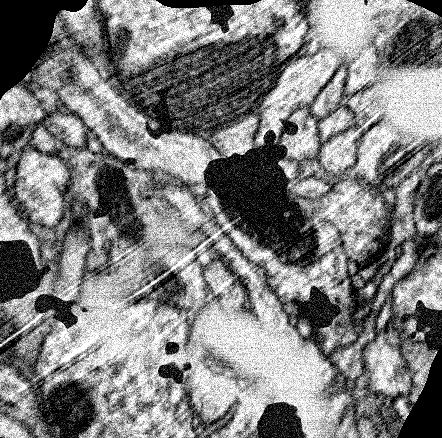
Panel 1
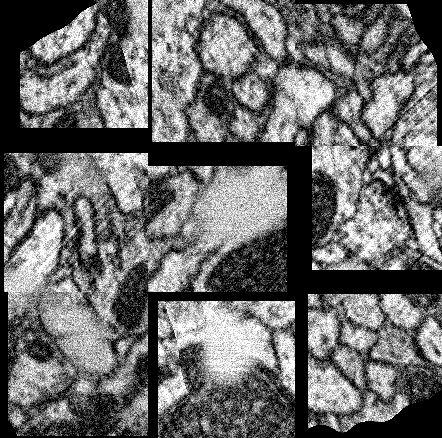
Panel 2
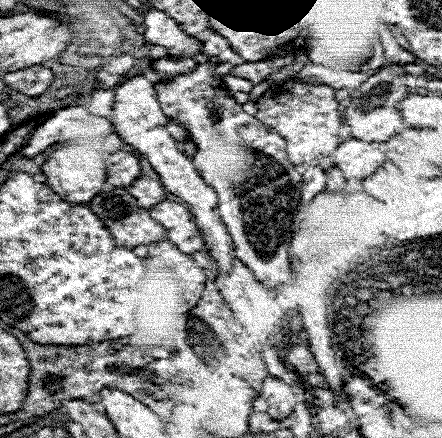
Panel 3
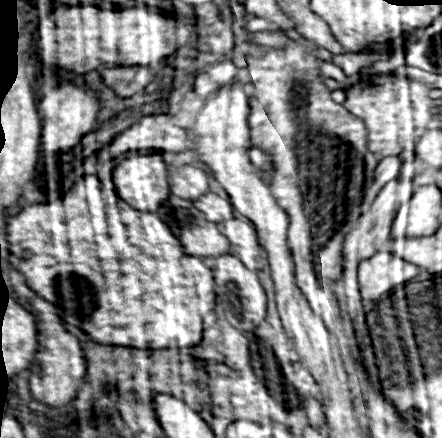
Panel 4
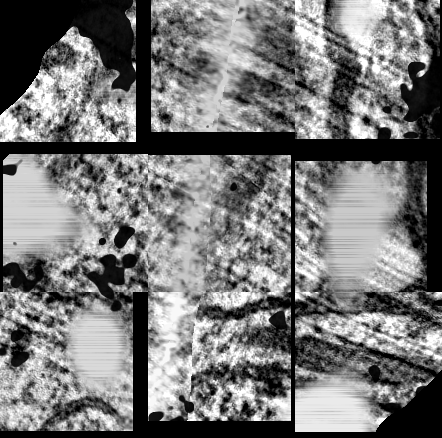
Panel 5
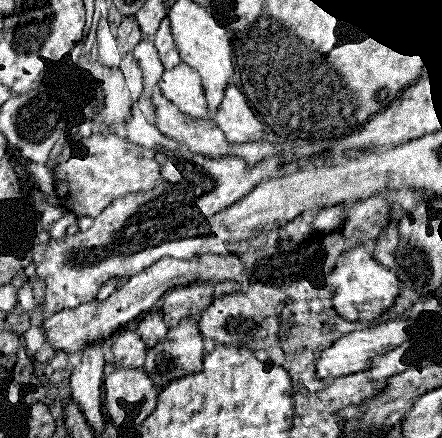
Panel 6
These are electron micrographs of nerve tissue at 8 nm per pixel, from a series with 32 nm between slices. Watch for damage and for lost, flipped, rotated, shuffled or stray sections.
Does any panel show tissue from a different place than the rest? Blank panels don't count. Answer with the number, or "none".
5

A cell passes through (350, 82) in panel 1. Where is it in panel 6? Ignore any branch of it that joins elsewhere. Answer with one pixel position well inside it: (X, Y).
(149, 17)

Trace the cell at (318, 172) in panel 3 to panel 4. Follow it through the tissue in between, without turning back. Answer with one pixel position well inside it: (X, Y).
(388, 170)

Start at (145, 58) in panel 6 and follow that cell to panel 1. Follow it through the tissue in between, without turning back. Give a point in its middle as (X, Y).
(340, 118)

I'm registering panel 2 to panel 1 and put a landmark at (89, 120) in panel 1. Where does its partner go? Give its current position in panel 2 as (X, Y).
(120, 371)

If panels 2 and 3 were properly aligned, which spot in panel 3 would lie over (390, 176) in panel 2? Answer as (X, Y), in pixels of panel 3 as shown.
(259, 85)

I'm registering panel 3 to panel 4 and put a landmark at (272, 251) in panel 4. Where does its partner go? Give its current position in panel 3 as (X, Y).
(207, 228)

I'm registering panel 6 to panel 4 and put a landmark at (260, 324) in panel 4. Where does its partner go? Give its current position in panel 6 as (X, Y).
(244, 264)

